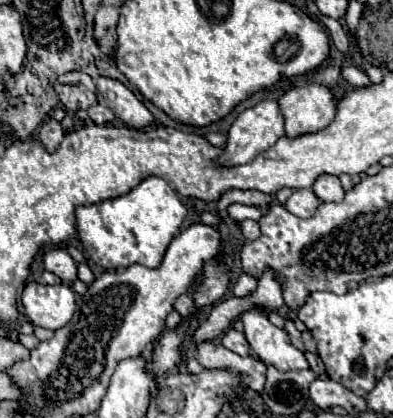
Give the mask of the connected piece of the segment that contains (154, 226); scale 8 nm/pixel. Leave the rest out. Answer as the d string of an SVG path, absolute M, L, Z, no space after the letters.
M149 176L123 196L93 206L79 206L77 234L87 258L105 270L127 268L131 264L155 268L163 260L163 254L185 216L187 208L181 204L175 190L163 178Z

